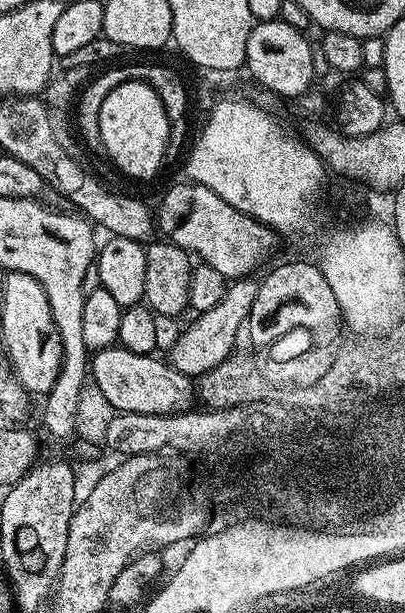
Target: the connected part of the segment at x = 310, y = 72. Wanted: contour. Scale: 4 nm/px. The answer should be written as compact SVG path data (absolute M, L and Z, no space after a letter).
M275 20L272 22L255 22L248 36L248 48L246 49L245 69L266 90L279 94L282 98L301 99L307 93L306 90L314 82L314 58L316 62L316 50L310 47L307 35L301 30L292 28L292 24Z

